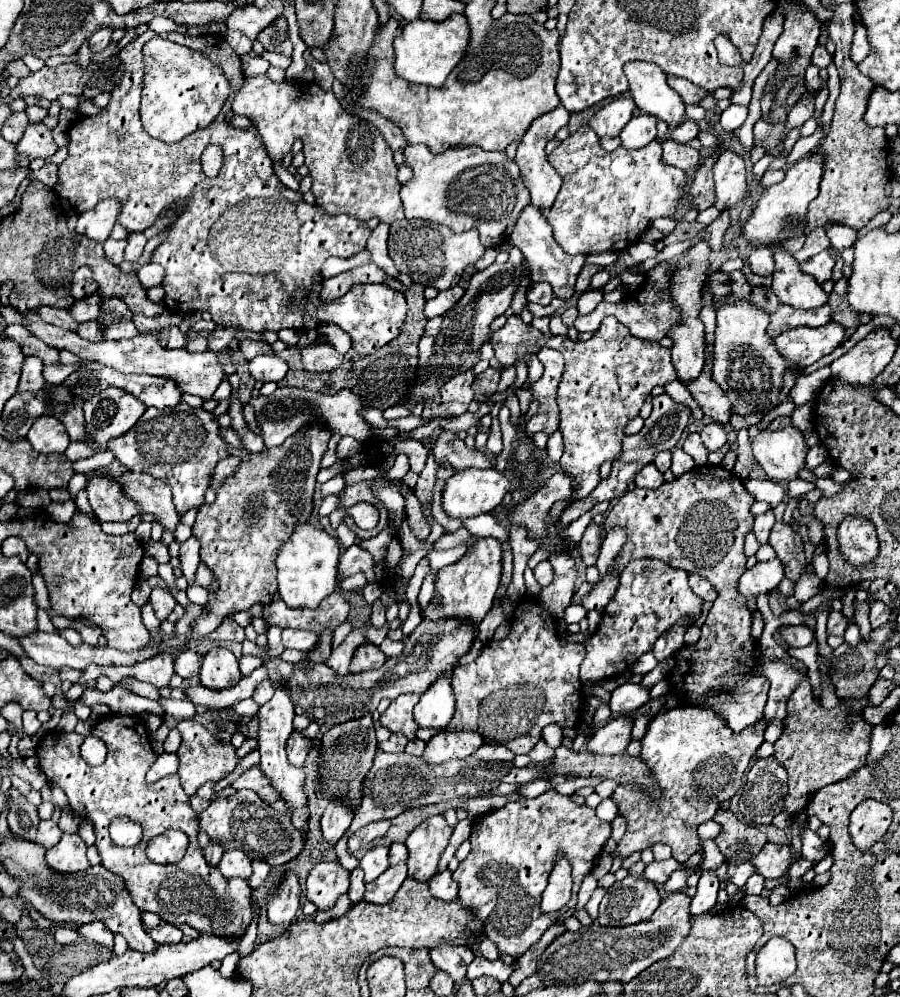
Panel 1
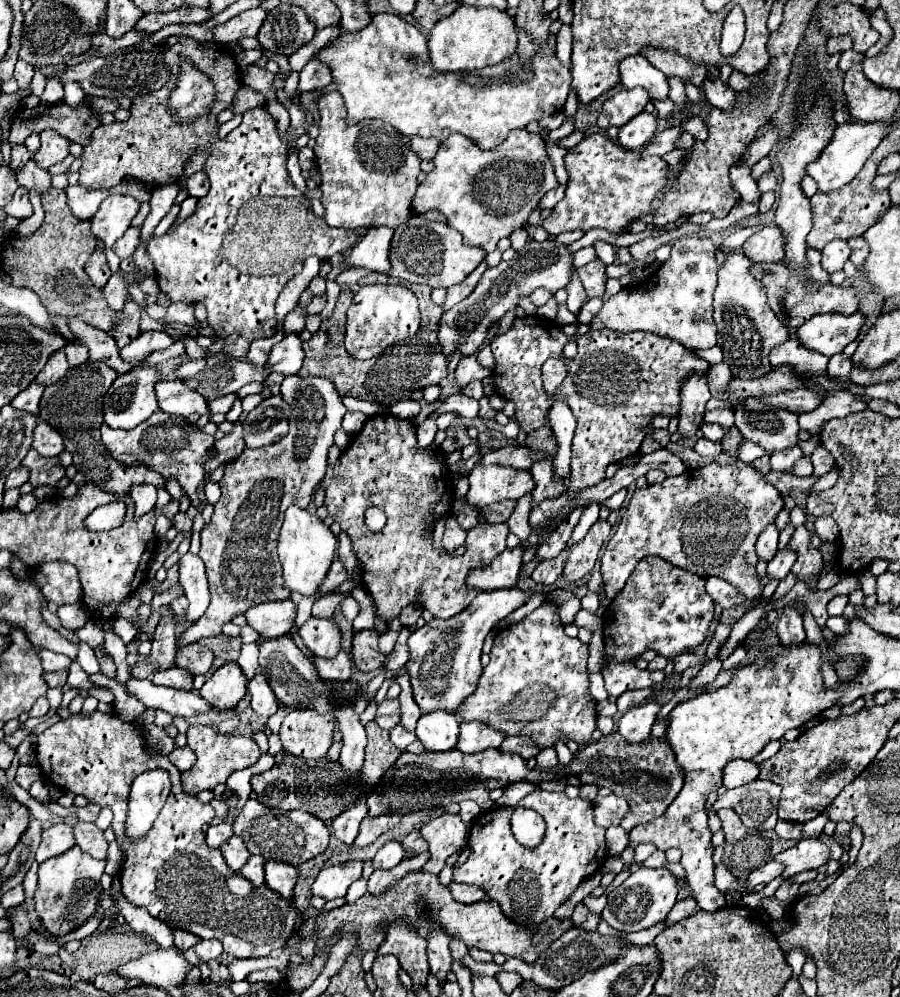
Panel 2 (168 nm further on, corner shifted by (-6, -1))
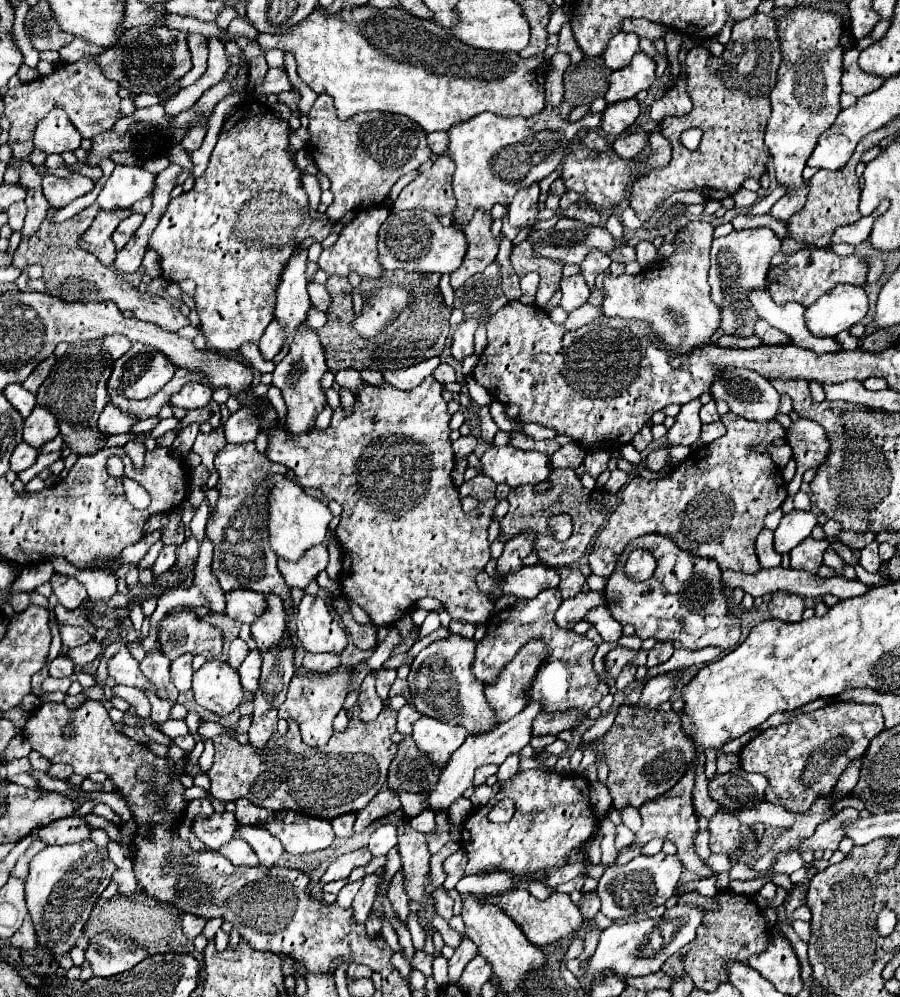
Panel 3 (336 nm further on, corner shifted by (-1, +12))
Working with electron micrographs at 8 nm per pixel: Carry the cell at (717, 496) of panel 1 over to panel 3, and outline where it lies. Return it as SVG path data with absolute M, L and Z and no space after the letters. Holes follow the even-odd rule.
M733 412L725 414L723 424L727 426L727 434L719 440L691 452L683 464L675 466L665 478L661 480L643 480L633 478L621 492L619 506L609 514L605 526L597 532L597 538L589 550L589 568L593 574L609 578L615 570L615 558L623 552L623 548L629 544L631 538L643 536L643 534L663 534L669 536L679 544L679 548L703 556L703 558L715 558L722 570L745 572L755 574L761 570L757 554L755 554L755 538L763 528L763 520L769 512L777 510L785 498L787 498L787 484L781 476L781 470L773 464L769 452L751 452L749 446L771 446L773 440L785 436L785 428L777 420L769 422L755 422L745 420L741 416L735 416Z

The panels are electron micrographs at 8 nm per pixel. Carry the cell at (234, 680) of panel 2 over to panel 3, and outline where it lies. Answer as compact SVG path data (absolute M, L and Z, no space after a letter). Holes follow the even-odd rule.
M211 660L193 674L193 694L199 706L219 716L227 716L239 706L243 688L237 672L229 664Z

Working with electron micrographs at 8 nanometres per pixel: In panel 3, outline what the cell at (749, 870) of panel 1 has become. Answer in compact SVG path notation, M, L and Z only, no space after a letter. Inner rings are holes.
M785 852L783 856L779 856L779 860L775 860L775 868L771 868L771 872L791 874L799 868L805 868L805 862L803 862L801 854L799 852Z

